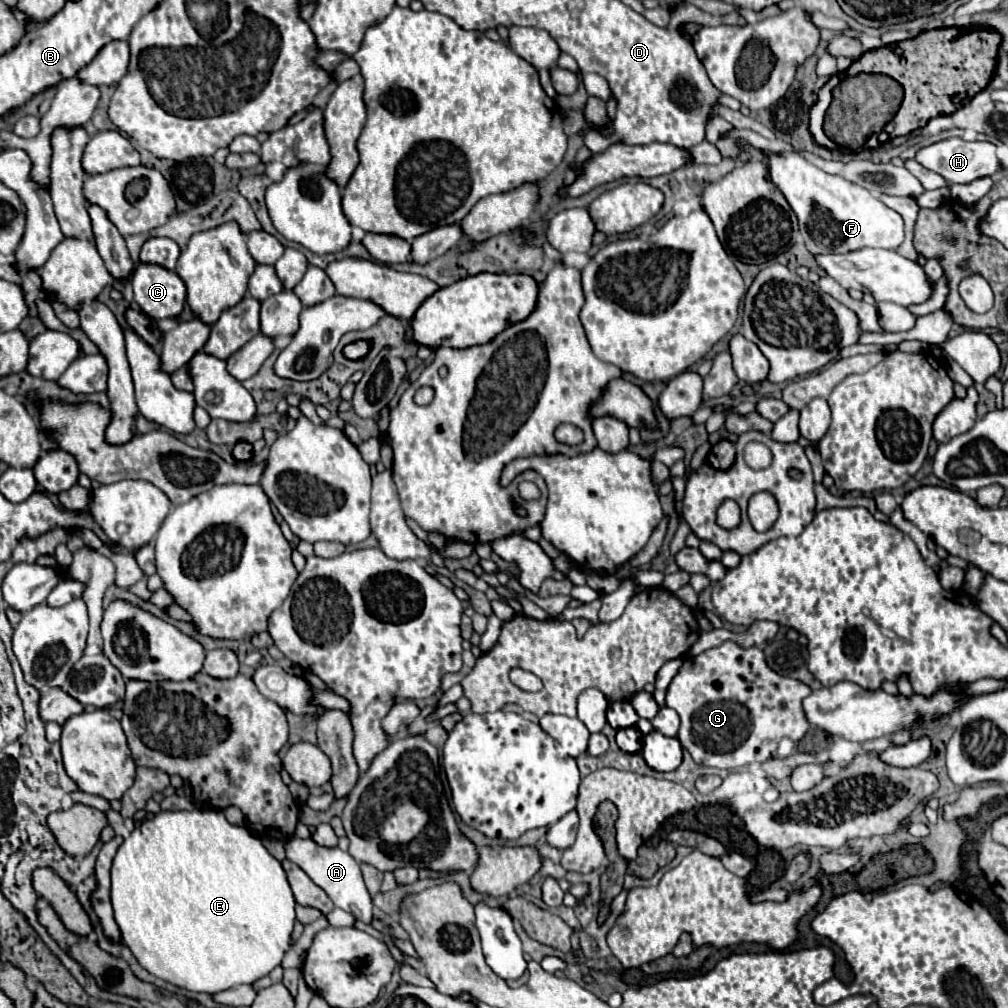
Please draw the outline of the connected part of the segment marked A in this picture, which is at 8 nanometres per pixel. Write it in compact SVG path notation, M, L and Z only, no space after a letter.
M291 837L285 843L285 851L287 851L287 859L297 863L311 877L311 881L331 897L335 907L349 911L351 915L355 915L355 919L359 919L363 923L371 923L373 901L363 883L359 863L347 851L341 851L339 847L331 847L331 849L321 847L313 839L297 839L297 837Z

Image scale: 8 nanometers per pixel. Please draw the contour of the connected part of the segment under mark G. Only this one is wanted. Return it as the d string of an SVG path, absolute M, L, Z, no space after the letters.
M725 641L715 649L683 661L679 673L667 687L665 703L681 717L677 739L681 747L691 753L695 763L717 769L737 769L753 761L763 763L771 759L783 737L789 737L795 743L805 737L809 731L809 721L803 713L803 699L807 695L811 695L811 689L805 683L779 675L767 665L761 647L741 647L735 641Z

